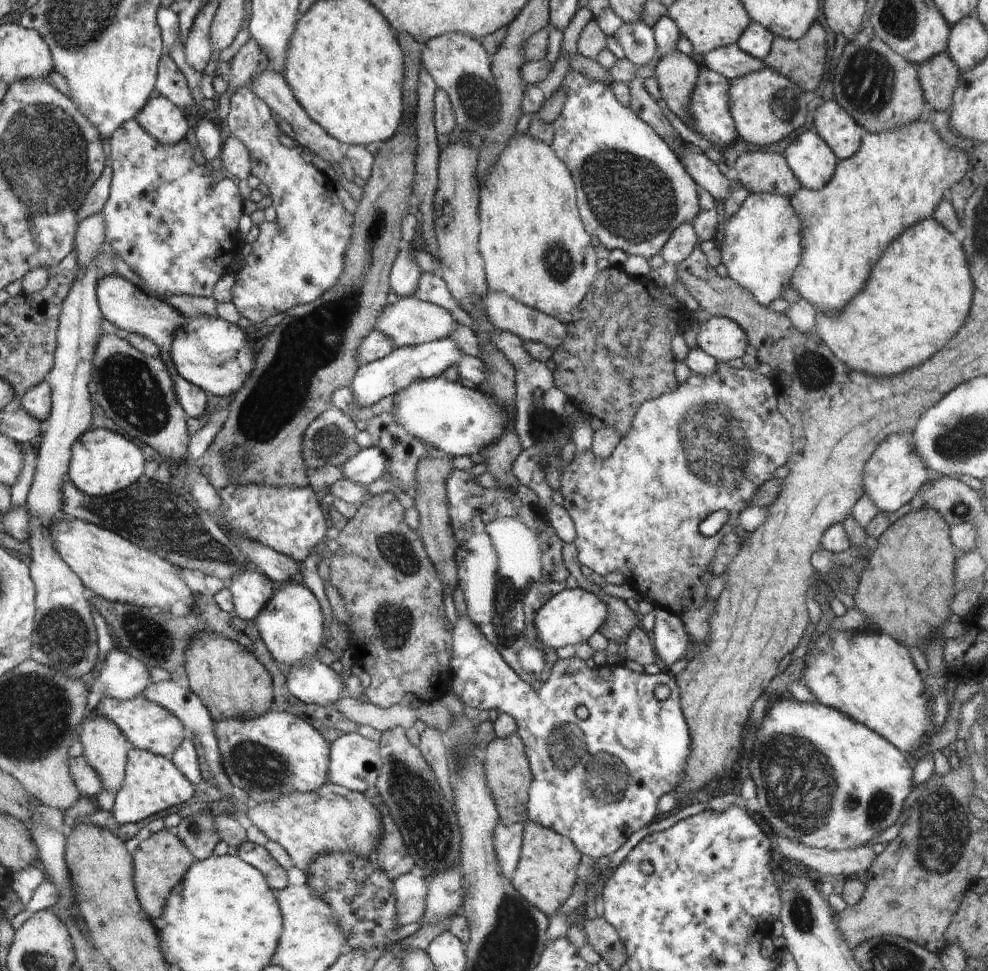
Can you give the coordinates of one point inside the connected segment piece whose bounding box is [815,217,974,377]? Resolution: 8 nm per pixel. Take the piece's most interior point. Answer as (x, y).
(919, 294)

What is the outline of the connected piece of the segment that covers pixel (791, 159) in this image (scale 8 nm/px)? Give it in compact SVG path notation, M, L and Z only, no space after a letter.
M815 130L798 134L789 146L783 146L782 154L802 186L815 191L828 184L838 164L832 149Z

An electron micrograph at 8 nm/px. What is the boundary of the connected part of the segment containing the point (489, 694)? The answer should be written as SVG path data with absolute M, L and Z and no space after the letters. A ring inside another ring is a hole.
M459 616L452 636L451 690L472 708L480 711L494 708L508 713L516 721L517 733L526 745L534 777L527 807L530 821L567 836L582 855L597 860L611 858L634 832L657 818L659 798L675 793L685 779L692 750L692 737L681 709L679 688L668 669L651 675L634 672L625 664L589 668L578 657L559 658L548 680L533 685L514 671L468 616ZM658 684L670 688L668 699L656 699L654 688Z

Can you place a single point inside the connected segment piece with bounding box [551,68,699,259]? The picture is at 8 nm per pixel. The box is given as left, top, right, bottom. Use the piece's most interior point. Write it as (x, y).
(633, 191)

